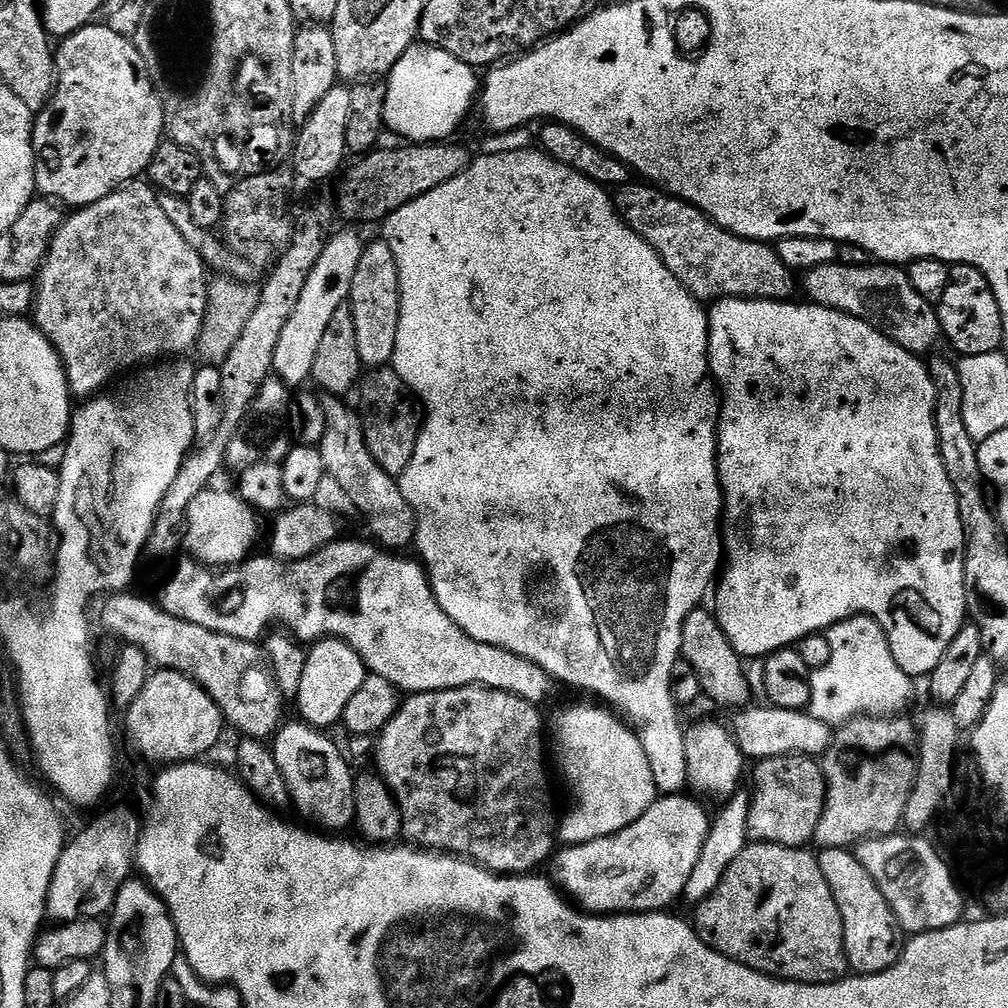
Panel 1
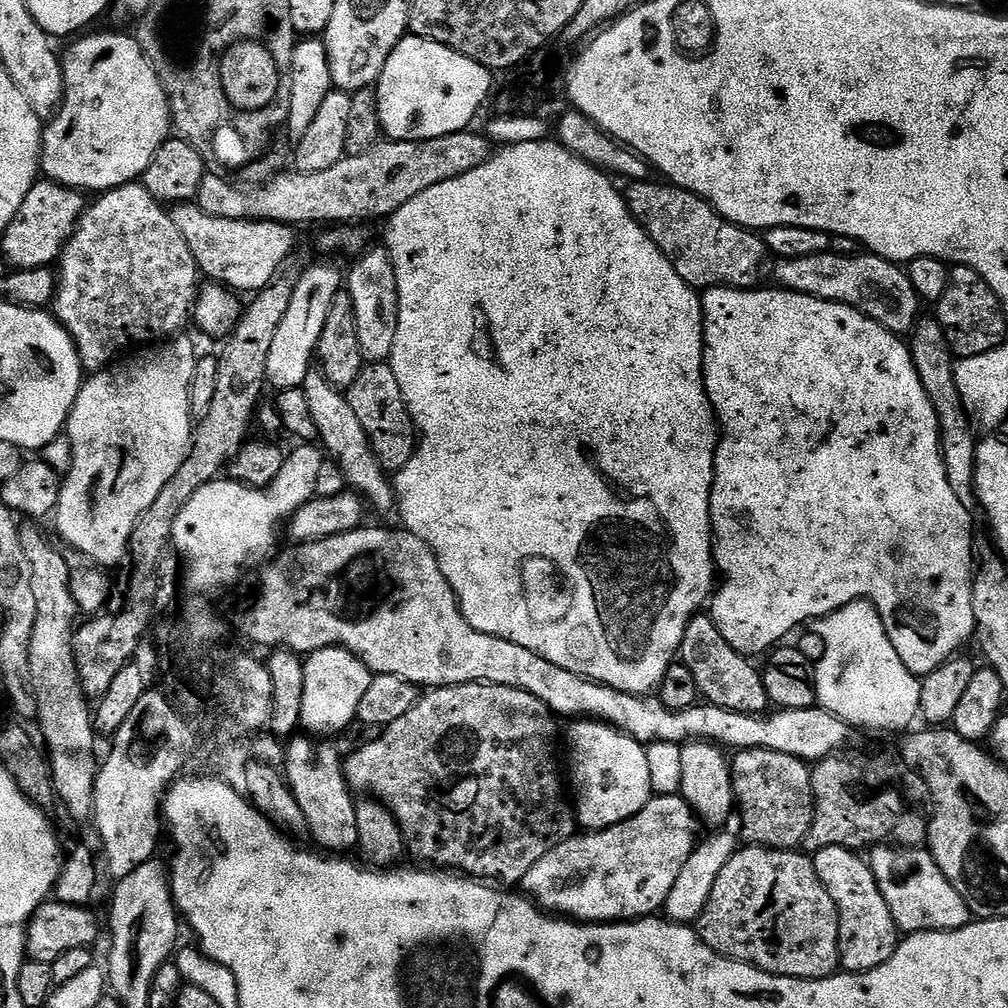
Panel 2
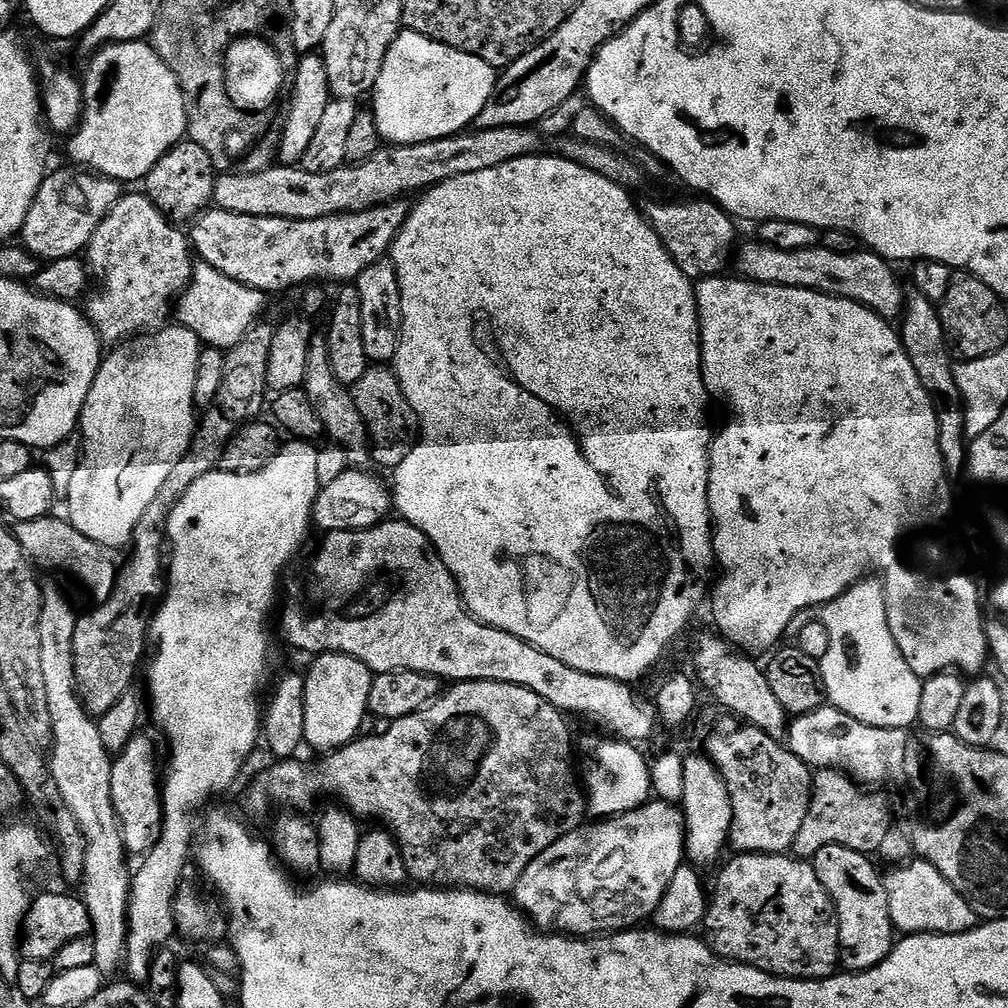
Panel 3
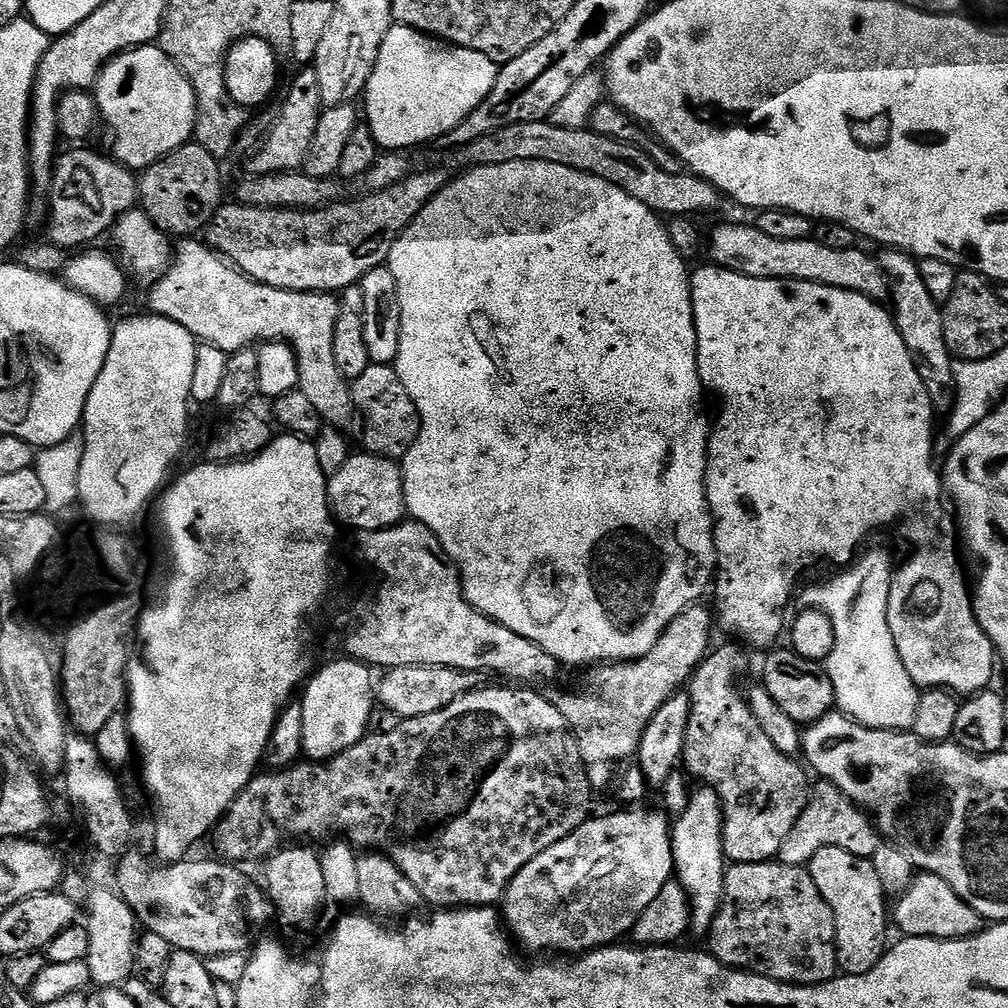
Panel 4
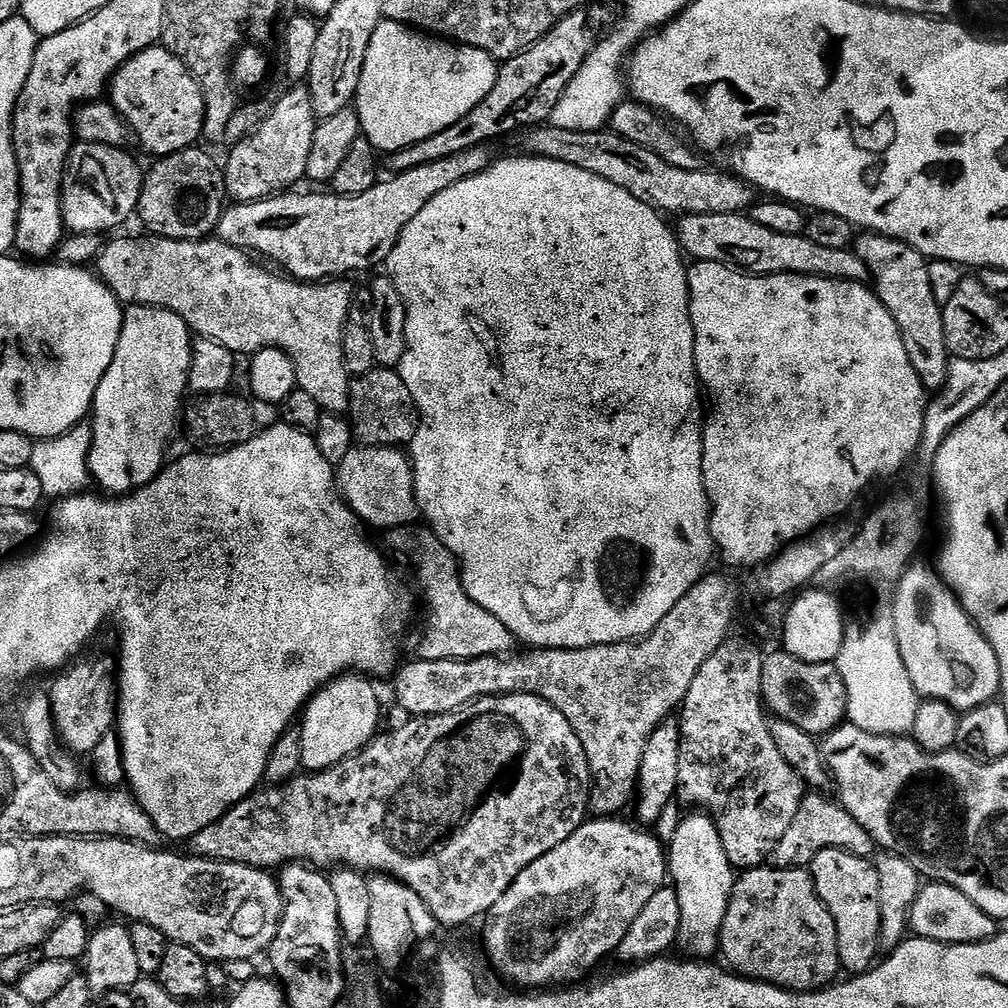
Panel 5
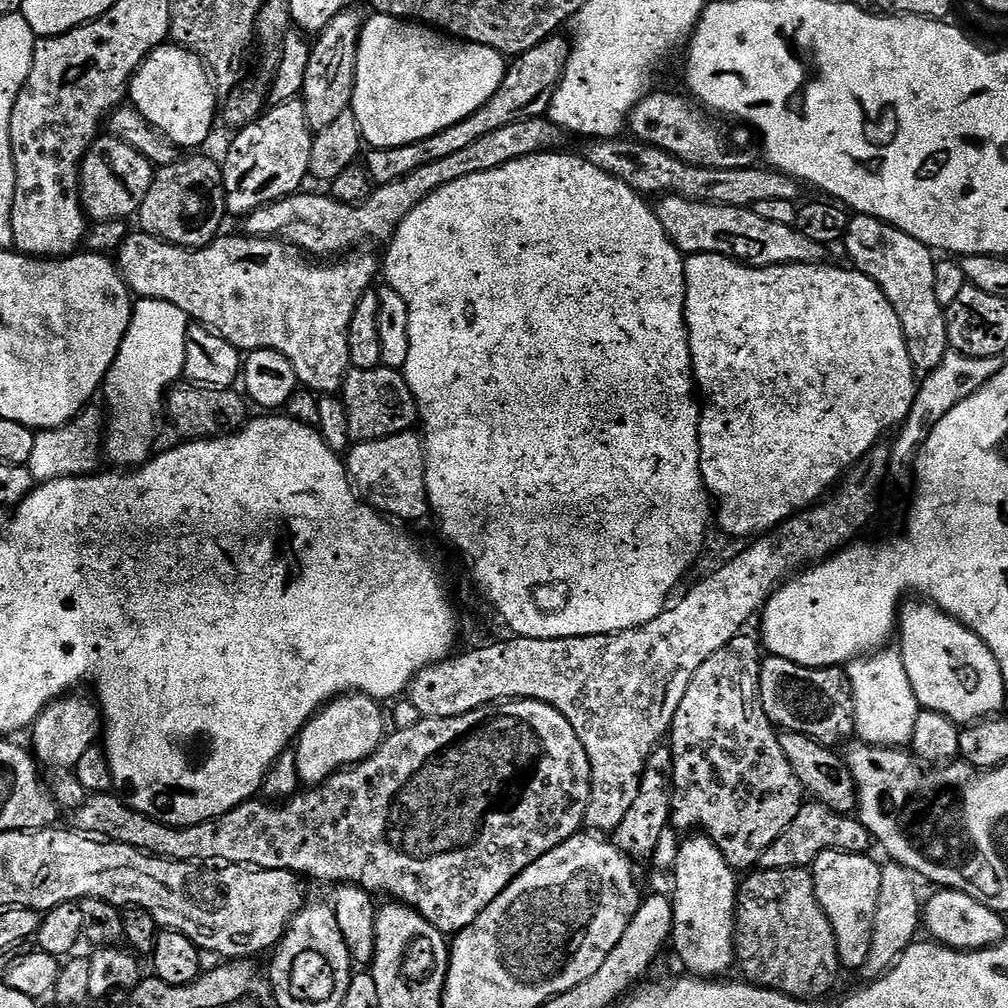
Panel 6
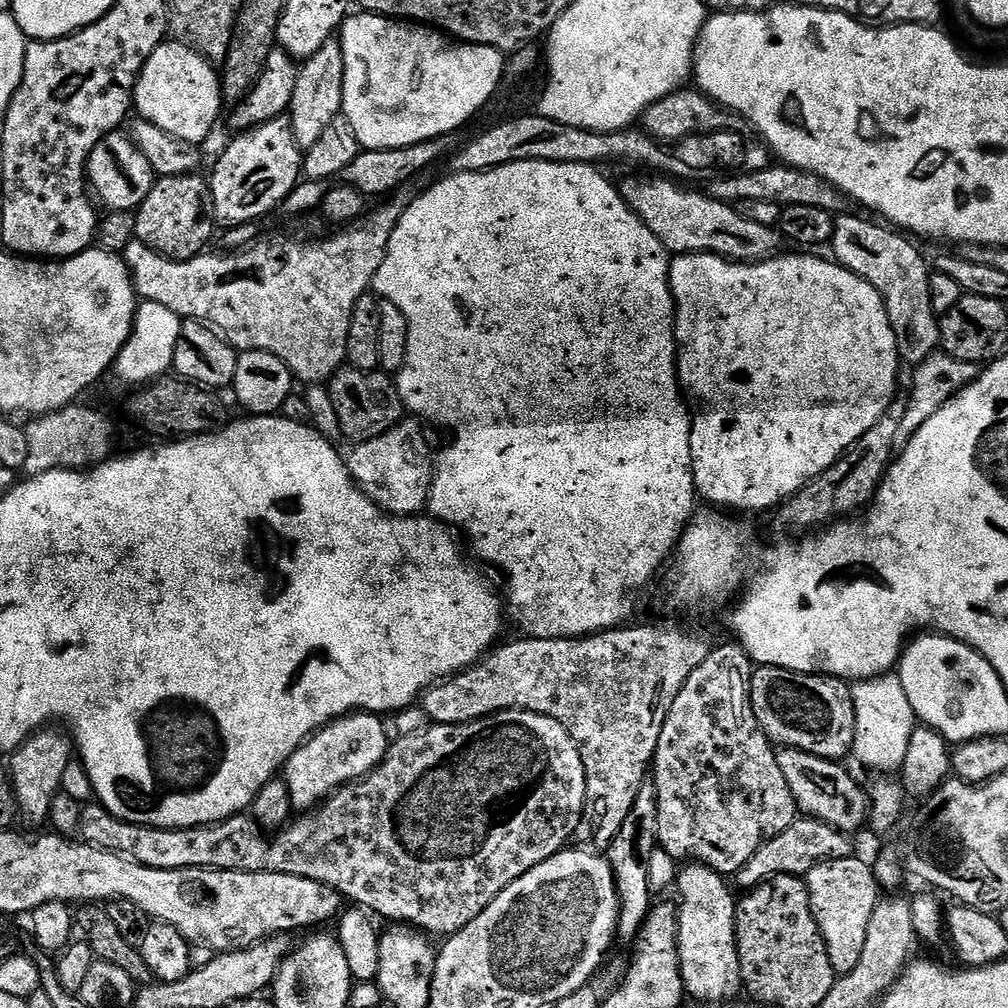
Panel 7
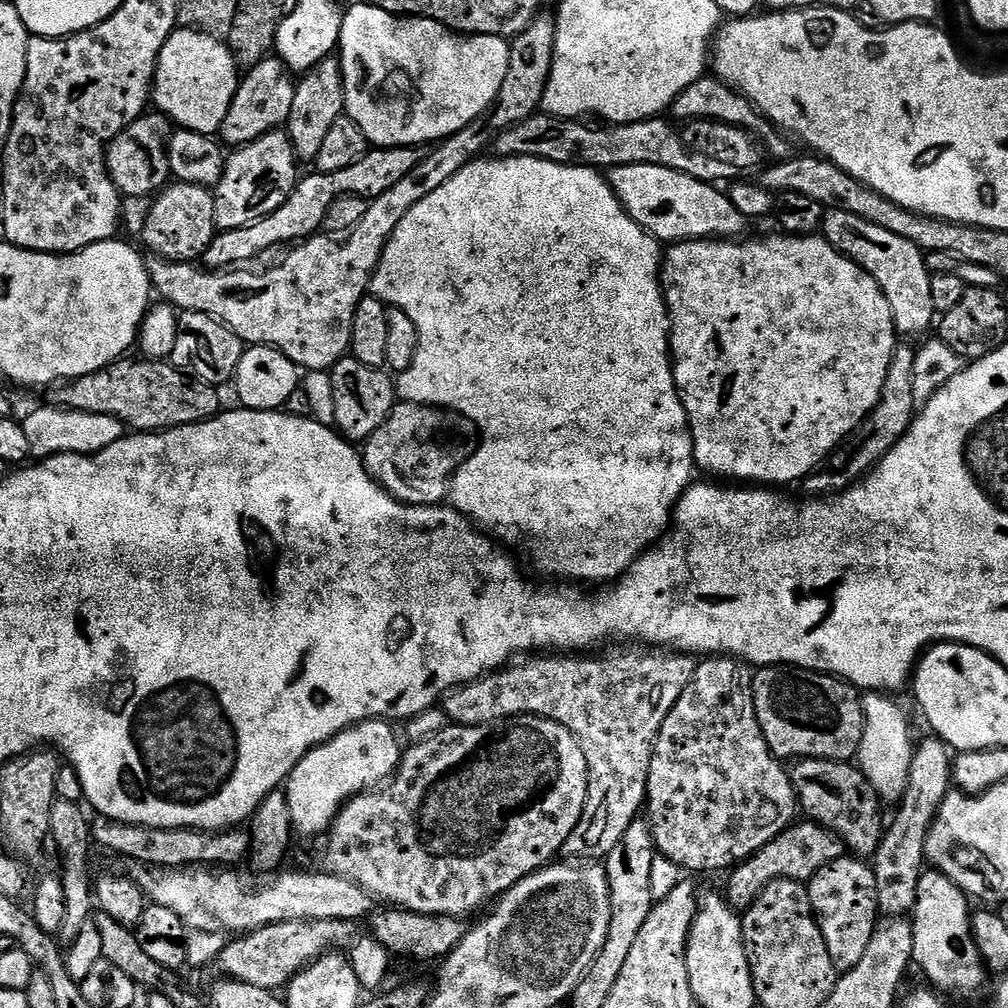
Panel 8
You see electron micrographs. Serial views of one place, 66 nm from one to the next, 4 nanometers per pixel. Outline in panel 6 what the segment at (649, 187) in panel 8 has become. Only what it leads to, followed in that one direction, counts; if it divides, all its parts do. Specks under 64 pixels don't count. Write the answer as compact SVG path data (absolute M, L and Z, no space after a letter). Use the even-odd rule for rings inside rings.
M664 194L654 211L674 246L684 254L718 254L746 262L749 268L773 268L775 264L819 264L825 259L825 245L810 242L791 223L769 220L763 211L712 204L709 200L687 200L685 196Z

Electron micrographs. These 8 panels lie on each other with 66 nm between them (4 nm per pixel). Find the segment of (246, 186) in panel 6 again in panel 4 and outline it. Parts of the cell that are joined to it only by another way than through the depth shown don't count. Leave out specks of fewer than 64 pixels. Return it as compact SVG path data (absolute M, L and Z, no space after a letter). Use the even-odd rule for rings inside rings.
M312 66L305 67L297 74L288 97L285 98L284 104L282 103L280 117L274 130L270 130L270 138L266 138L263 146L247 161L247 164L249 163L247 171L257 176L265 176L271 172L297 171L310 150L310 138L314 138L314 130L318 130L318 118L323 108L316 69Z

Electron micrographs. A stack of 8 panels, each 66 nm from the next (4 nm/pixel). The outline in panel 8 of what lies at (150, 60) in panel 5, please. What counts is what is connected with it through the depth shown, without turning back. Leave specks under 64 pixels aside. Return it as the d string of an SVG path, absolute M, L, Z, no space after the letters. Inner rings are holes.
M180 26L170 34L166 46L162 46L150 100L160 107L157 109L173 125L215 137L226 118L226 110L230 110L230 102L241 79L241 69L227 43L195 28Z

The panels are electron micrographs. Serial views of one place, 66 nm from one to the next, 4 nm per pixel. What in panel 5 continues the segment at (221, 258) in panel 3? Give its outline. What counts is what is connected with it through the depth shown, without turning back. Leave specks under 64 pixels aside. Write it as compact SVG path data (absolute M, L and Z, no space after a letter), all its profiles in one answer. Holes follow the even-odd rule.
M479 144L470 150L461 150L459 154L438 158L438 162L426 162L422 166L414 166L414 170L389 175L389 180L377 179L376 184L366 190L366 194L338 196L331 190L312 190L316 192L303 196L302 193L296 192L300 190L292 190L287 194L269 196L267 200L255 200L245 204L232 202L225 207L215 235L253 257L263 258L265 261L273 260L268 262L283 270L293 280L323 282L347 277L347 272L364 272L375 264L383 265L387 261L400 240L402 230L406 230L406 226L414 222L414 214L419 214L426 207L426 202L430 202L430 198L442 194L442 190L449 186L462 182L462 178L474 178L474 174L486 171L494 163L494 155L492 156L490 149L488 144Z

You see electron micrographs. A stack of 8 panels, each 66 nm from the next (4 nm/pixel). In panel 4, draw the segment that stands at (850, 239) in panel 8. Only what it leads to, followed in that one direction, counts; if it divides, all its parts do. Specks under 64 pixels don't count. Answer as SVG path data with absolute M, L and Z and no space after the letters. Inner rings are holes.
M888 248L881 252L884 253L879 253L878 259L888 279L890 304L894 309L898 334L902 334L902 342L906 342L906 350L910 350L913 360L916 361L918 378L922 378L926 390L931 394L933 405L951 405L954 399L953 393L950 391L953 387L954 358L948 352L942 330L944 313L941 305L936 304L934 298L930 298L926 285L922 282L917 257L910 256L907 252L900 252L897 248Z

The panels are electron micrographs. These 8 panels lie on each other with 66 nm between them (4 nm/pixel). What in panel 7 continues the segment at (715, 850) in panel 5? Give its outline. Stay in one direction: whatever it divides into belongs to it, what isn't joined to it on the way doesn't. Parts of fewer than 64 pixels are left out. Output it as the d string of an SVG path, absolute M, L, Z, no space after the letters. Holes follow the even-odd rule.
M688 862L679 869L678 958L684 991L689 997L713 996L724 1000L742 992L744 979L736 945L737 897L721 873L709 864ZM732 891L732 892L731 892Z

